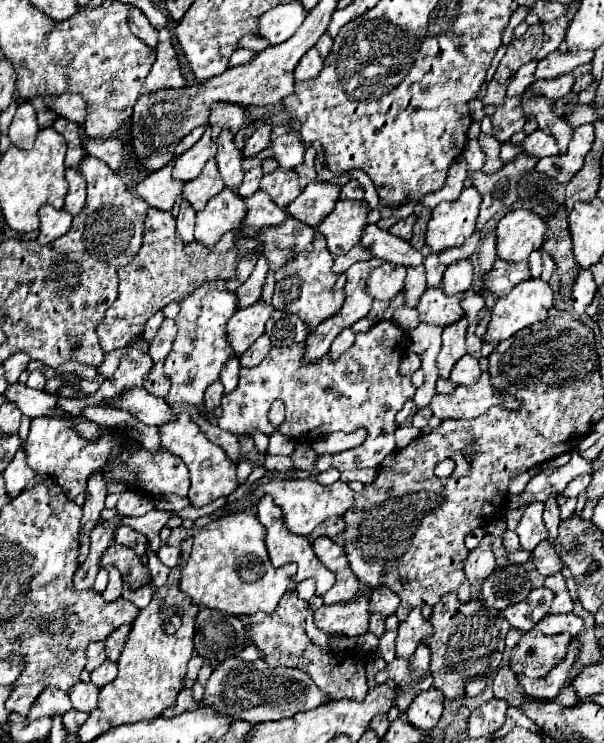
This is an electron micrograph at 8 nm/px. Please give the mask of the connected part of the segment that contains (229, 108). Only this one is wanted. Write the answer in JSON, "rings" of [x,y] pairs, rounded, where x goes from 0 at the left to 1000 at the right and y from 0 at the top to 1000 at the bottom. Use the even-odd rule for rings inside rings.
{"rings":[[[354,139],[348,152],[348,174],[351,184],[358,187],[368,176],[381,176],[384,182],[394,182],[394,176],[407,166],[407,149],[394,141],[374,141],[374,139]]]}

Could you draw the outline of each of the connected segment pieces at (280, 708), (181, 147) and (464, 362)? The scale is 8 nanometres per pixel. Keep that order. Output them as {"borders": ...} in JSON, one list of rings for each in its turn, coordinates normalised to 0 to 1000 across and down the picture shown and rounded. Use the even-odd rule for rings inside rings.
{"borders":[[[[394,884],[374,887],[361,895],[341,919],[338,943],[331,949],[348,949],[387,968],[404,968],[411,973],[460,970],[483,965],[493,957],[513,957],[550,943],[520,922],[510,906],[483,898],[447,898],[440,890],[401,890]]],[[[328,171],[328,174],[315,176],[315,179],[295,192],[295,198],[291,198],[291,209],[301,209],[305,203],[311,203],[311,201],[334,184],[334,179],[338,179],[338,171]]],[[[768,478],[748,497],[745,502],[745,513],[752,513],[755,518],[781,518],[785,513],[791,513],[795,507],[795,494],[791,486],[781,478]]]]}

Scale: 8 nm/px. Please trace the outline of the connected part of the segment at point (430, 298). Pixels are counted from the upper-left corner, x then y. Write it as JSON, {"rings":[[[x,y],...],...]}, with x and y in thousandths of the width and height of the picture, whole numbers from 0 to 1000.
{"rings":[[[728,386],[705,389],[689,413],[695,421],[695,432],[712,437],[728,437],[728,440],[762,432],[768,427],[768,416],[762,413],[765,400],[768,397],[762,394],[752,400],[738,400]]]}

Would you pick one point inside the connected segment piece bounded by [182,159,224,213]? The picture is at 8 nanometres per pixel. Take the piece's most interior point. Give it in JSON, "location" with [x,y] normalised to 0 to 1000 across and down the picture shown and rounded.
{"location":[326,258]}

